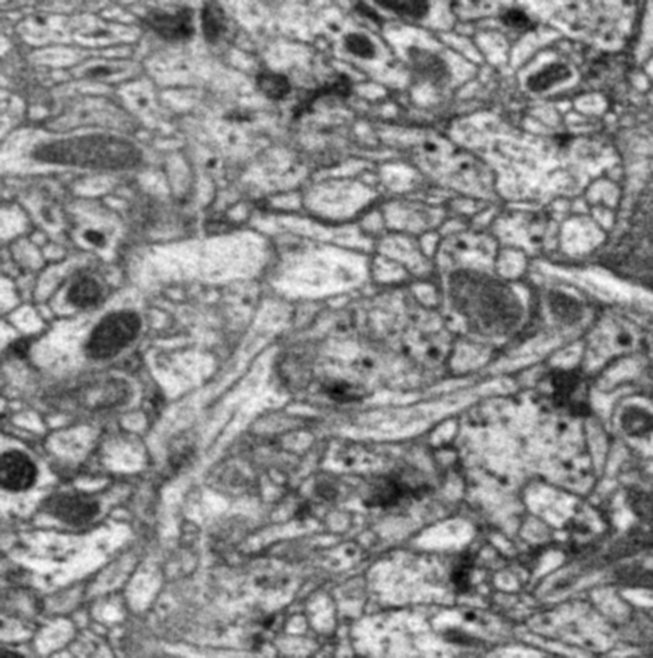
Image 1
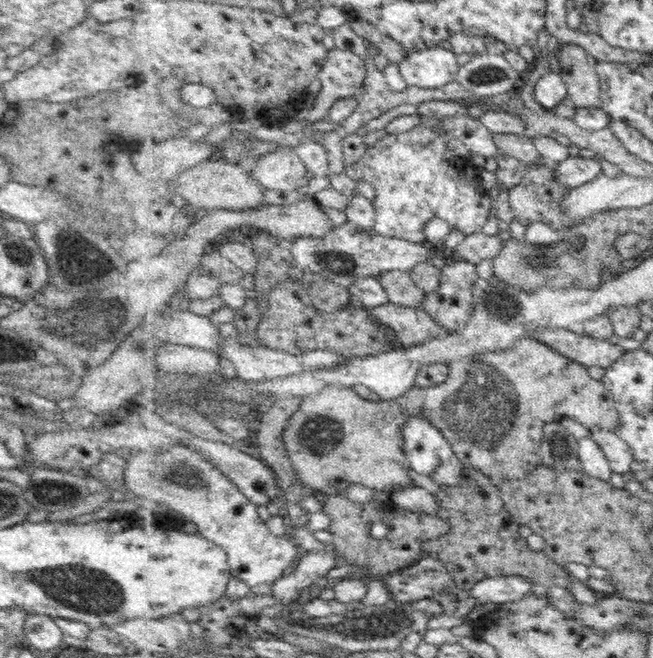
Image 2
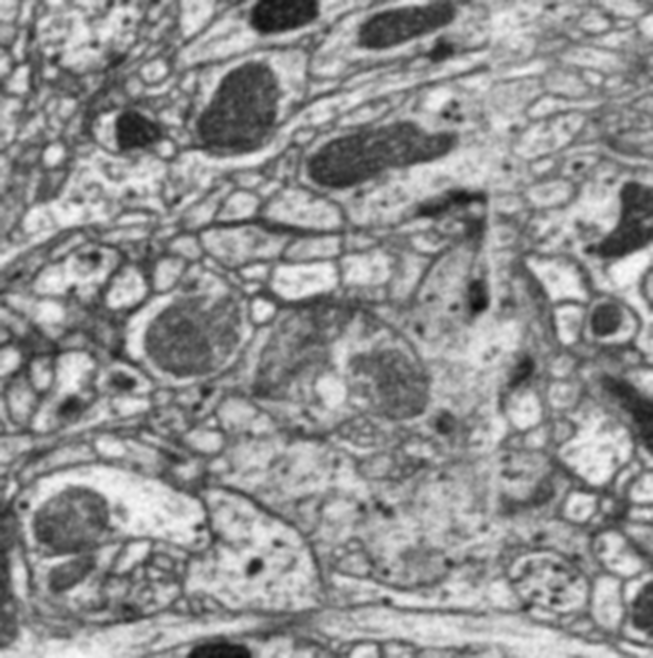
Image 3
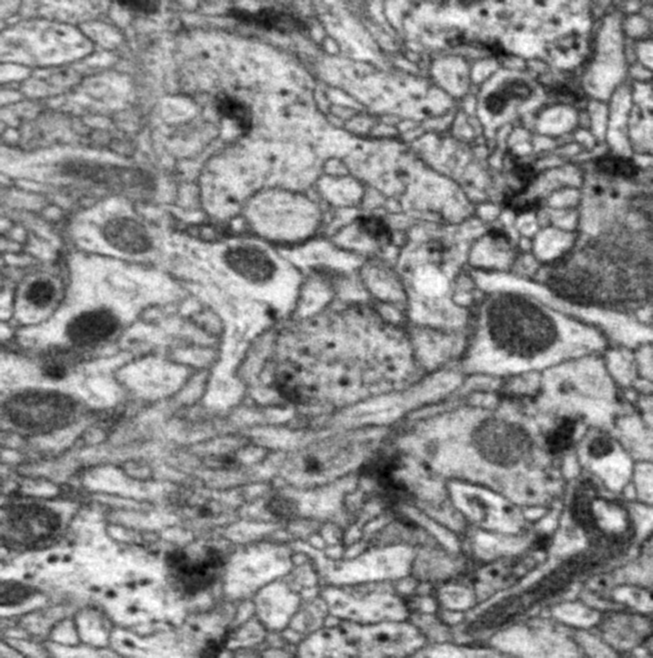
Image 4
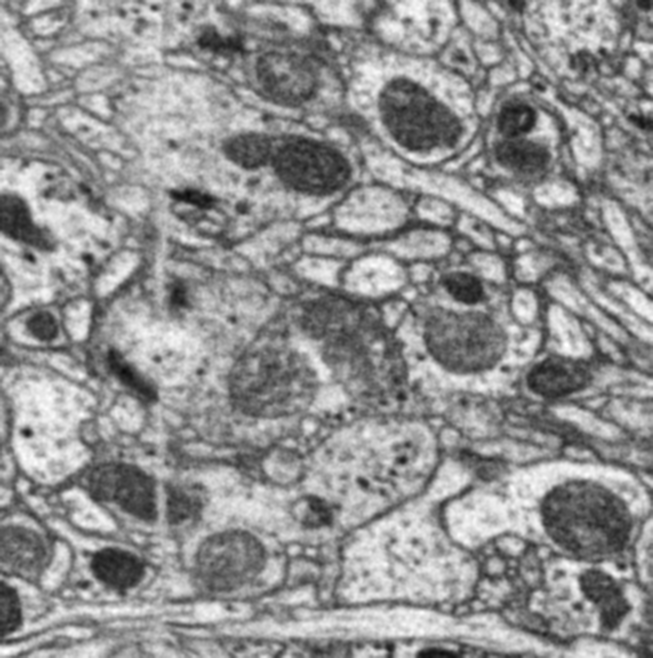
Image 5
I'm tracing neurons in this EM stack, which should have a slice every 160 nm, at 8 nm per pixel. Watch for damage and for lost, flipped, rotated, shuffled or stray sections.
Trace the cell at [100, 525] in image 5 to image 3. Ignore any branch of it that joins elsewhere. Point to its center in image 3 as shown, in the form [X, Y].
[579, 506]

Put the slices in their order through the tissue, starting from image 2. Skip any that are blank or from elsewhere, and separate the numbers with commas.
2, 4, 1, 3, 5

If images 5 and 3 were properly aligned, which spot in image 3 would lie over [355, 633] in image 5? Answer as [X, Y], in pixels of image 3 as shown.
[297, 633]

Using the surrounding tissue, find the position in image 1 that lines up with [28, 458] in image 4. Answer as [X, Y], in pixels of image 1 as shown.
[68, 445]

